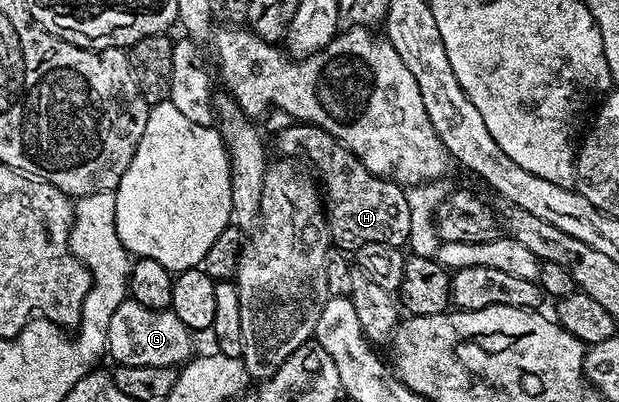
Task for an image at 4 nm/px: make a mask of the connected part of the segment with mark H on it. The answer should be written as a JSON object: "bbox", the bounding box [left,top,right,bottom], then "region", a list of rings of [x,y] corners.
{"bbox":[281,123,411,253],"region":[[[290,123],[290,128],[281,132],[285,144],[301,144],[305,136],[317,135],[313,144],[321,148],[317,152],[317,164],[321,167],[323,196],[327,201],[329,235],[332,243],[337,244],[346,253],[356,253],[358,248],[367,246],[367,242],[383,242],[387,246],[404,249],[411,234],[411,206],[406,189],[393,180],[371,174],[367,166],[351,150],[339,144],[334,136],[319,131],[314,124]]]}

